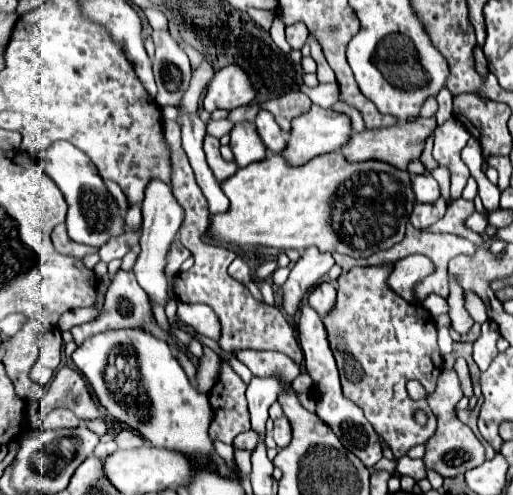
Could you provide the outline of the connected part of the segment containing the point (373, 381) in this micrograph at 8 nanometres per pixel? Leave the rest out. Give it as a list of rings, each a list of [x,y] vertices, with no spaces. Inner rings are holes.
[[[387,262],[343,272],[337,278],[337,304],[325,314],[323,324],[337,360],[345,396],[365,412],[365,418],[393,450],[393,456],[401,458],[409,448],[425,444],[437,430],[437,420],[427,400],[411,400],[405,384],[415,378],[431,394],[441,374],[441,364],[435,362],[433,356],[441,354],[437,348],[437,326],[429,312],[419,304],[403,300],[387,284],[393,266],[395,264]],[[417,410],[427,414],[425,426],[415,420]]]

